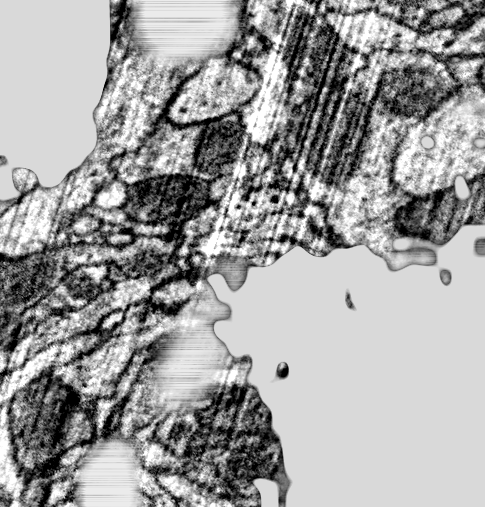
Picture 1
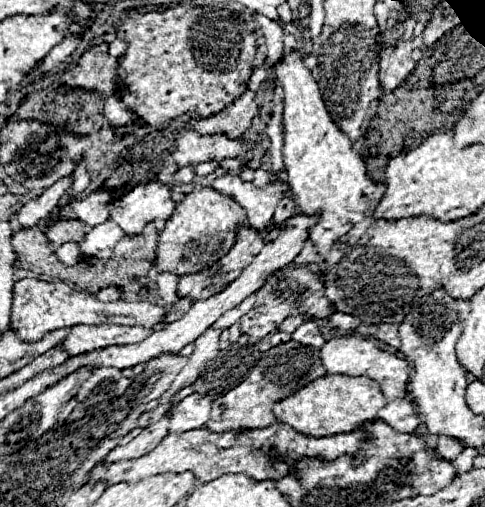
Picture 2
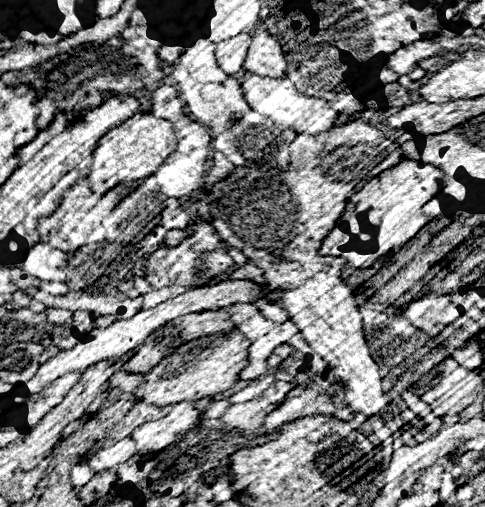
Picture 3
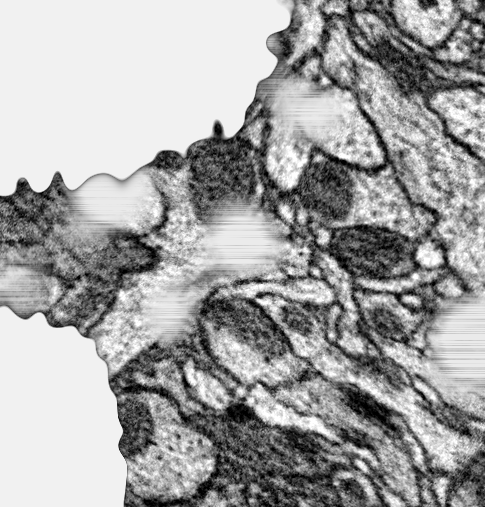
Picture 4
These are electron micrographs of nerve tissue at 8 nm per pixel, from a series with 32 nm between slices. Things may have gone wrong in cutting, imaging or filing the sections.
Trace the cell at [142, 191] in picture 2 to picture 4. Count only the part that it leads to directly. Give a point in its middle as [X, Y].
[260, 401]

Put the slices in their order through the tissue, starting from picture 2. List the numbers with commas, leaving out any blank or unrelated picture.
2, 3, 1, 4

